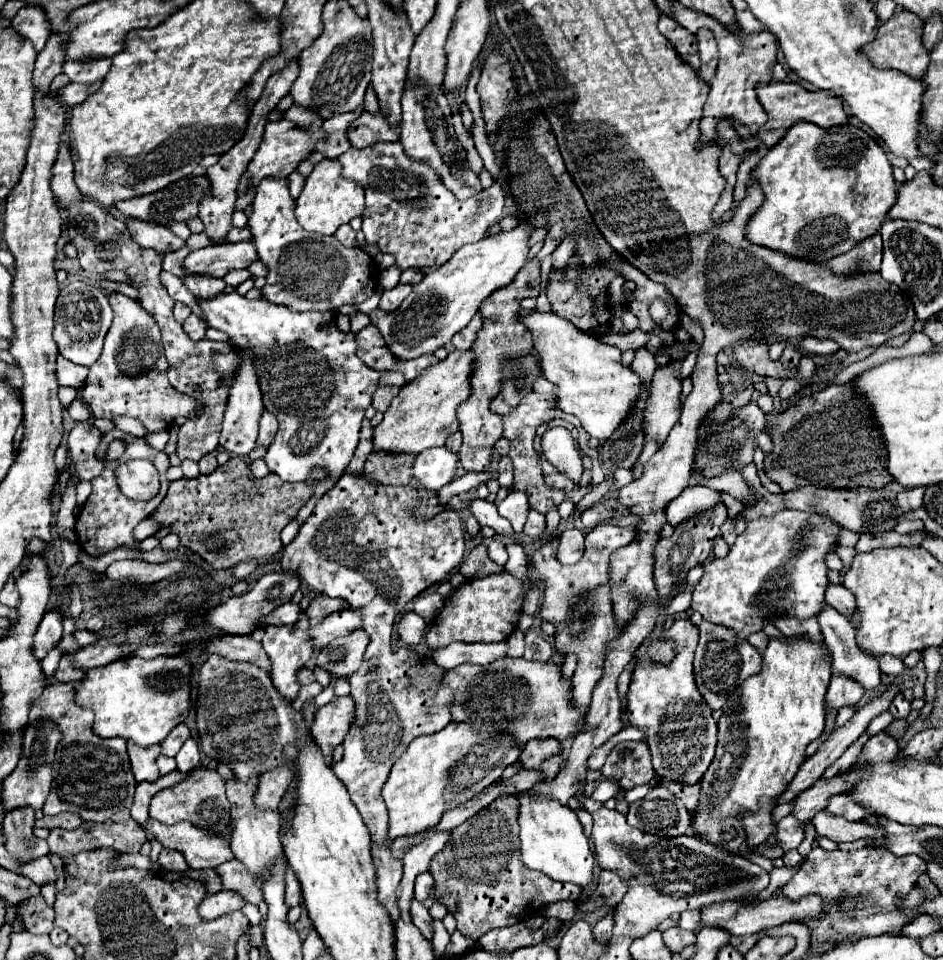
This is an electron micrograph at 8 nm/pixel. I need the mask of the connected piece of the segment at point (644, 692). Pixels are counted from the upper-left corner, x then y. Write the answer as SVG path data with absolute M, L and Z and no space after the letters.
M679 619L673 621L668 633L663 628L654 630L657 631L663 639L677 641L677 659L669 665L651 665L647 657L649 644L639 646L635 651L637 663L629 685L629 719L635 727L645 731L647 745L653 755L653 767L659 777L681 783L697 783L713 761L717 745L717 723L693 679L693 653L699 629L689 619Z

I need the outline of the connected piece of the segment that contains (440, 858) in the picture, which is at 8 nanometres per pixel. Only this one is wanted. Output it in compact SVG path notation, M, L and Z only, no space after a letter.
M501 795L497 797L489 807L481 809L477 815L467 819L463 825L453 829L451 841L443 851L439 851L433 861L429 873L435 879L435 899L441 901L449 913L457 919L457 929L471 937L473 941L479 941L487 931L495 927L507 927L525 921L527 917L535 915L539 907L545 903L571 899L575 901L581 895L581 887L575 887L571 883L559 883L549 879L543 873L527 869L519 861L519 797L517 795Z

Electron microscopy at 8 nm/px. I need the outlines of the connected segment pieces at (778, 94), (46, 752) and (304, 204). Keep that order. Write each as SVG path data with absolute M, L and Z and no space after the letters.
M771 81L771 83L757 87L757 97L759 97L759 101L765 107L767 117L769 117L767 123L763 125L763 131L757 133L757 139L767 149L771 149L785 135L785 131L791 125L795 125L797 121L809 121L809 123L815 123L819 127L833 127L833 125L847 123L847 115L843 111L843 103L839 97L827 95L821 91L807 91L799 83L785 83L785 81L775 83L775 81Z
M33 723L25 735L23 735L23 745L21 745L21 759L17 763L17 767L13 769L11 775L5 777L3 781L3 795L1 795L1 803L5 807L5 813L17 809L17 807L33 807L33 809L41 809L49 789L51 789L51 763L55 759L55 749L57 743L61 739L61 733L57 727L49 725L49 723Z
M323 159L315 165L311 175L305 179L305 187L295 201L295 217L305 231L315 231L321 235L333 235L339 225L349 223L353 217L361 215L365 207L363 187L359 183L341 177L341 165L337 159Z

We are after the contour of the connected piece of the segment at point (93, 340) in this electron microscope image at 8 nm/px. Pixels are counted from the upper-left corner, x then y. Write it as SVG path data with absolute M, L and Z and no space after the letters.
M83 281L67 283L59 291L57 305L55 305L53 339L59 347L59 353L77 365L85 365L85 367L93 365L101 355L103 339L107 335L107 329L111 327L111 321L113 321L113 311L109 299L99 287L93 287Z

